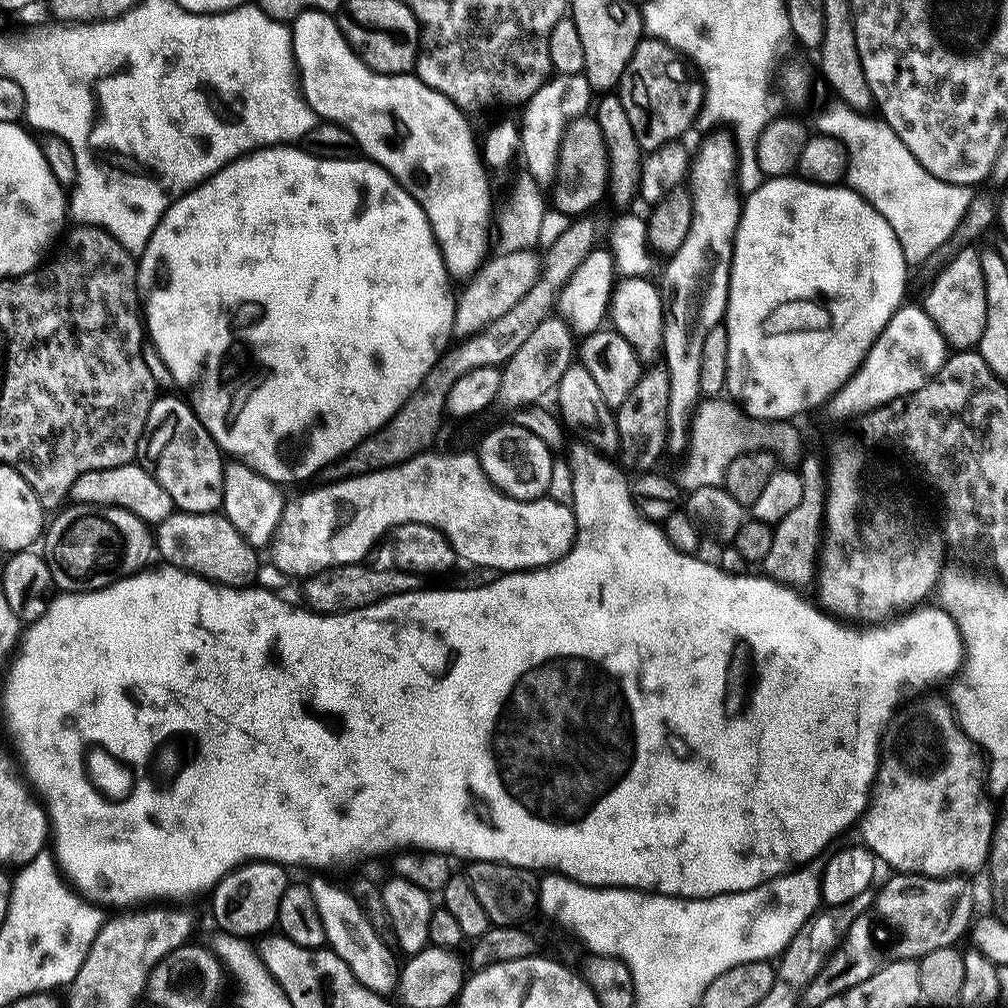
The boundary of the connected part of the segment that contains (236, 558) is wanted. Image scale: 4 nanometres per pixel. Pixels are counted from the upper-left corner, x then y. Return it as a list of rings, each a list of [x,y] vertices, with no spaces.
[[[173,511],[154,528],[154,548],[165,565],[181,568],[212,584],[226,588],[246,588],[256,576],[257,551],[248,545],[223,514]]]

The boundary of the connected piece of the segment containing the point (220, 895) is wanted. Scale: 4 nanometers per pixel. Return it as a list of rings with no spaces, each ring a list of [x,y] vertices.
[[[249,862],[241,864],[239,868],[232,869],[227,876],[223,876],[211,889],[212,896],[212,916],[216,919],[216,924],[220,927],[221,933],[230,936],[239,936],[241,938],[252,938],[248,936],[263,937],[269,930],[277,927],[278,902],[282,902],[282,894],[286,894],[290,883],[290,877],[287,876],[285,869],[279,864],[271,862]]]

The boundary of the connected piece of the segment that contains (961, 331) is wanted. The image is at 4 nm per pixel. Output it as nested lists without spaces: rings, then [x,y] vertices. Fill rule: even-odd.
[[[975,247],[961,248],[953,256],[956,257],[933,278],[922,307],[953,349],[972,350],[979,345],[986,330],[986,282],[980,265],[980,253]]]

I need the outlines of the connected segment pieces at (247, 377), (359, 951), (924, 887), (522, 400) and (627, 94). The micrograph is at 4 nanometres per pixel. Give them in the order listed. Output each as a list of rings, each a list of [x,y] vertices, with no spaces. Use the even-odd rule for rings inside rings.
[[[265,146],[257,148],[255,152],[249,152],[246,156],[240,156],[230,161],[222,170],[218,170],[208,180],[203,180],[197,188],[191,188],[185,196],[180,196],[166,210],[166,214],[154,226],[154,234],[150,234],[150,242],[146,242],[143,252],[138,256],[138,276],[143,287],[147,289],[146,299],[142,304],[142,312],[146,317],[146,332],[150,337],[150,344],[156,348],[166,364],[170,374],[173,375],[173,385],[178,389],[185,388],[187,403],[191,404],[193,412],[202,422],[202,426],[212,436],[216,447],[221,453],[230,455],[237,461],[254,469],[258,474],[264,475],[279,486],[296,484],[299,480],[308,480],[312,475],[323,473],[327,464],[332,464],[345,456],[350,449],[358,446],[361,442],[371,436],[373,432],[383,428],[391,420],[393,414],[400,409],[419,389],[420,384],[430,374],[430,370],[436,365],[442,353],[449,347],[448,339],[453,339],[454,314],[456,313],[457,293],[452,292],[453,281],[448,274],[448,267],[444,265],[444,256],[440,253],[440,247],[432,233],[430,222],[422,210],[422,206],[400,185],[393,176],[380,164],[374,163],[367,158],[355,160],[328,160],[324,156],[315,156],[311,150],[300,149],[300,146]]]
[[[323,875],[313,876],[316,877],[313,880],[309,879],[307,885],[312,891],[314,906],[318,906],[318,918],[322,918],[322,926],[326,930],[327,947],[334,954],[338,954],[338,958],[342,958],[342,962],[346,962],[346,966],[350,966],[354,978],[358,978],[358,982],[362,982],[362,986],[381,994],[388,994],[391,988],[393,991],[398,984],[398,964],[392,961],[393,949],[391,947],[388,949],[380,941],[383,940],[381,933],[376,932],[374,926],[370,926],[366,914],[352,897],[351,891],[344,889],[343,892],[338,885],[323,880],[320,877]]]
[[[892,874],[884,884],[884,889],[874,896],[875,911],[880,911],[894,927],[900,931],[901,940],[896,944],[895,955],[902,960],[916,960],[930,954],[930,950],[950,948],[957,943],[960,935],[969,931],[973,923],[974,905],[972,902],[972,884],[963,875],[951,874],[948,876],[922,876],[919,874]]]
[[[556,314],[547,316],[538,330],[534,330],[534,334],[530,334],[530,338],[526,338],[526,342],[522,342],[508,363],[503,365],[499,403],[505,404],[508,410],[515,410],[535,405],[547,392],[551,393],[577,355],[578,344],[575,339],[572,341],[572,334],[574,332],[568,320]]]
[[[644,38],[622,74],[618,95],[622,106],[626,106],[630,126],[634,126],[634,138],[641,149],[651,150],[679,141],[683,137],[680,135],[697,123],[706,89],[697,69],[677,49],[665,40]]]

